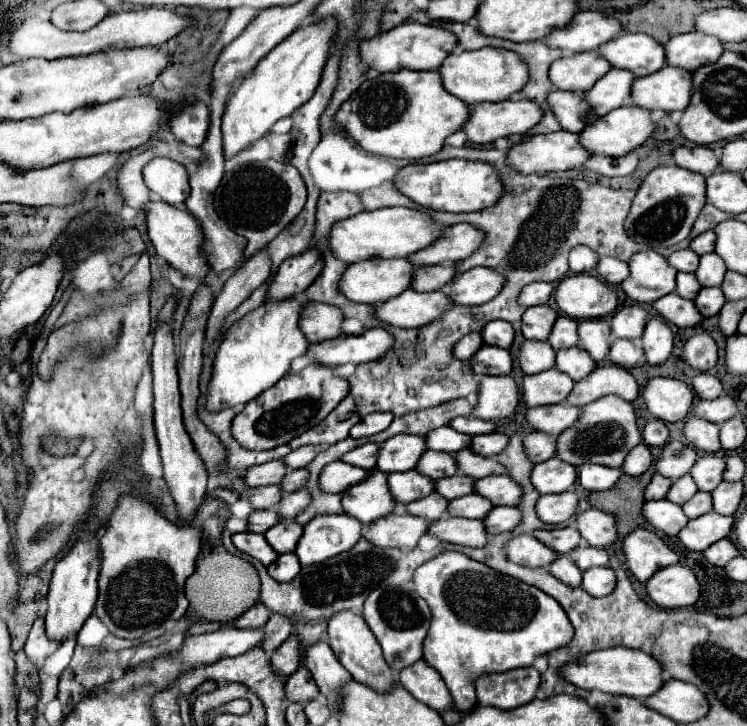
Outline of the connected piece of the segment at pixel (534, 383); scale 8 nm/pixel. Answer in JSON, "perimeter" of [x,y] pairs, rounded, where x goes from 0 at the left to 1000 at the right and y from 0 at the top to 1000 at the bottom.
{"perimeter":[[[746,507],[703,518],[700,521],[700,551],[708,562],[751,556],[767,534],[767,523]]]}

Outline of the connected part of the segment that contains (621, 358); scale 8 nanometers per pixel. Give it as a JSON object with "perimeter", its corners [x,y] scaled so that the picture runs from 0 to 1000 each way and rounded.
{"perimeter":[[[831,466],[821,468],[815,493],[821,501],[826,501],[831,507],[847,507],[847,504],[863,501],[863,488],[855,479],[855,474],[850,474],[845,468],[831,468]]]}

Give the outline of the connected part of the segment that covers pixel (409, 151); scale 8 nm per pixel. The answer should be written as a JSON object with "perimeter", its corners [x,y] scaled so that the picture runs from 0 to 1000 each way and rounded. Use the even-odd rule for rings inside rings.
{"perimeter":[[[534,96],[534,99],[507,102],[499,110],[489,110],[481,118],[481,124],[456,146],[448,165],[481,196],[481,201],[486,201],[489,209],[518,215],[518,218],[561,220],[561,218],[585,212],[593,204],[596,190],[620,176],[628,157],[631,157],[631,146],[620,143],[620,138],[604,132],[593,121],[588,99]]]}

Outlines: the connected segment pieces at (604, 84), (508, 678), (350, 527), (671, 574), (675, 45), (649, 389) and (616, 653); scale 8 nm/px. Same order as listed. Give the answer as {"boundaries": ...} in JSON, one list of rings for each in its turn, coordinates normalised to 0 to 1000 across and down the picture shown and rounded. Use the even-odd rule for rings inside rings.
{"boundaries":[[[[821,94],[791,124],[783,127],[783,135],[802,160],[810,160],[813,154],[845,140],[847,110],[850,105],[842,96]]],[[[714,917],[673,928],[644,928],[636,937],[641,972],[663,972],[671,978],[700,972],[716,961],[722,939],[724,928]]],[[[440,708],[440,711],[422,711],[411,725],[408,733],[395,755],[403,780],[427,777],[443,766],[451,766],[470,752],[478,749],[483,741],[483,722],[465,711],[465,708]]],[[[904,777],[871,793],[866,802],[866,818],[885,837],[914,837],[933,829],[938,810],[922,782]]],[[[920,44],[893,58],[890,74],[893,74],[896,91],[909,91],[909,94],[928,99],[936,91],[960,85],[963,77],[968,74],[968,61],[963,58],[963,52],[952,52],[946,47],[933,47],[933,44]]],[[[871,521],[861,534],[866,565],[888,581],[914,579],[928,556],[925,534],[901,521]]],[[[834,890],[786,901],[783,906],[754,917],[751,931],[759,934],[764,942],[783,950],[805,950],[813,956],[834,956],[834,959],[847,959],[858,964],[877,956],[890,939],[888,917],[882,917],[877,906],[871,906],[866,898],[855,898],[855,895],[845,895]]]]}

